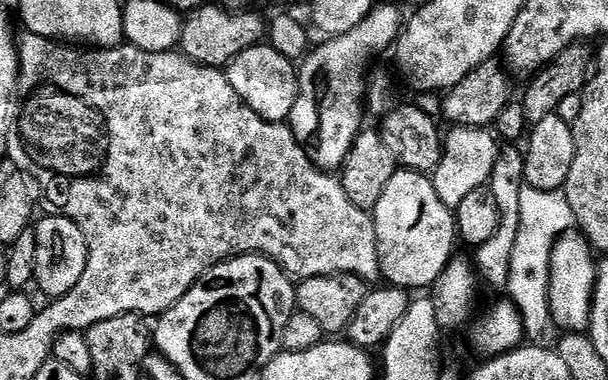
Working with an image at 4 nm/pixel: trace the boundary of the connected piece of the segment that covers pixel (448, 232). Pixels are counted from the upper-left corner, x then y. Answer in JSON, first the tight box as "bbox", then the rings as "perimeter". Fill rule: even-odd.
{"bbox":[371,169,458,288],"perimeter":[[[399,169],[391,177],[391,181],[384,191],[383,197],[379,197],[379,205],[371,212],[375,225],[375,237],[379,249],[379,261],[381,262],[381,274],[386,284],[394,287],[432,288],[437,279],[443,273],[443,269],[454,258],[453,242],[458,242],[457,220],[454,212],[443,201],[439,201],[439,193],[435,193],[433,180],[428,174],[408,169]]]}

